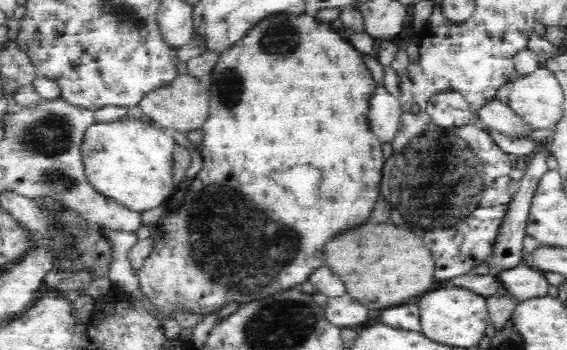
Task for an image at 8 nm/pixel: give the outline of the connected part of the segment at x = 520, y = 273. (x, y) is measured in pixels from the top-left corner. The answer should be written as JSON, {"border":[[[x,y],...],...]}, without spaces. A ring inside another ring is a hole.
{"border":[[[522,263],[498,275],[507,292],[517,300],[546,296],[550,288],[550,282],[542,271],[532,270]]]}

